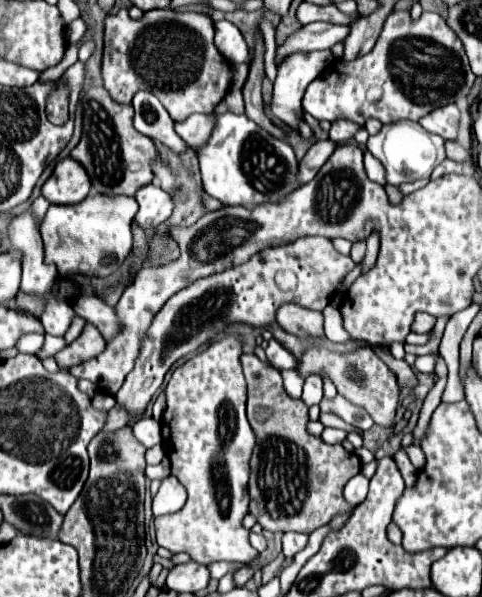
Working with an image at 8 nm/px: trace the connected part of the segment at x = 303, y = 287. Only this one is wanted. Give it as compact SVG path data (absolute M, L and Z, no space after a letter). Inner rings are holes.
M303 236L289 244L265 248L253 254L245 264L195 280L195 284L183 288L179 294L169 298L155 316L133 372L115 394L117 404L131 416L127 426L133 428L143 418L147 404L161 388L163 378L175 360L187 356L191 350L195 352L229 322L267 326L275 320L275 310L279 304L295 302L311 310L323 310L331 302L337 282L351 272L353 266L355 262L349 256L341 256L333 248L331 240L321 236Z

